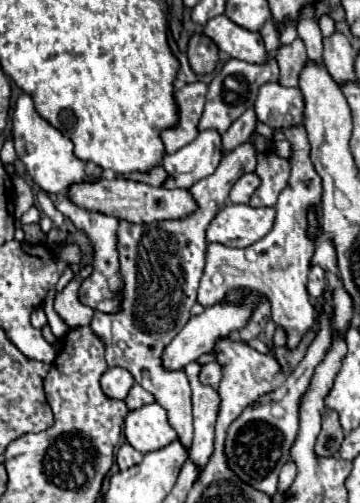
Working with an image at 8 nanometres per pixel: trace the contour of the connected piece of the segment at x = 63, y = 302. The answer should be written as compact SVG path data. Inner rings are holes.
M91 265L83 267L79 271L79 275L73 277L73 281L55 297L55 311L59 313L59 317L71 327L71 329L77 329L77 327L83 327L83 325L89 325L91 323L91 317L93 317L93 309L91 307L85 307L79 297L77 297L77 291L79 291L79 285L85 277L91 275Z

